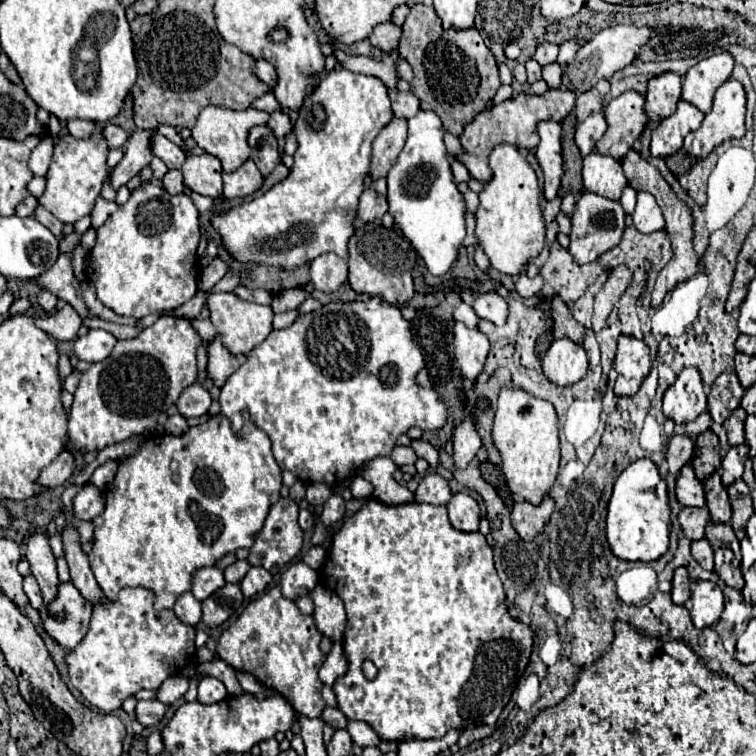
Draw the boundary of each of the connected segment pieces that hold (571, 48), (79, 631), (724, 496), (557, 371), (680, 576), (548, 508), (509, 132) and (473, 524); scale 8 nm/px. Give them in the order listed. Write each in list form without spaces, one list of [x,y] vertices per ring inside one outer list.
[[[573,36],[573,38],[565,40],[565,42],[561,44],[561,52],[559,52],[557,62],[559,62],[561,66],[567,66],[567,64],[575,58],[575,54],[579,52],[579,48],[581,48],[581,40],[579,40],[579,36]]]
[[[59,584],[59,594],[45,610],[43,626],[67,650],[75,648],[87,634],[93,606],[71,584]]]
[[[715,472],[705,480],[705,498],[707,498],[707,508],[711,522],[723,522],[727,524],[731,520],[731,502],[727,488],[721,482],[721,474]]]
[[[569,338],[555,340],[541,364],[549,382],[557,386],[571,386],[587,374],[587,354],[581,344]]]
[[[679,566],[679,568],[675,570],[671,596],[673,596],[673,602],[675,602],[675,604],[687,602],[689,596],[691,596],[691,580],[689,580],[689,572],[687,572],[687,568],[683,568],[683,566]]]
[[[545,496],[543,502],[539,506],[533,506],[529,502],[519,502],[513,506],[511,512],[511,520],[513,520],[513,528],[517,530],[517,534],[523,540],[533,540],[537,534],[543,532],[545,524],[549,522],[549,516],[555,508],[555,500]]]
[[[549,88],[545,94],[535,96],[535,94],[519,94],[511,100],[505,100],[503,104],[495,104],[491,110],[483,110],[481,114],[475,116],[473,122],[465,124],[463,134],[459,136],[463,154],[457,156],[461,164],[469,170],[469,174],[481,182],[487,182],[491,178],[491,168],[485,166],[485,156],[491,152],[491,146],[499,142],[511,142],[519,148],[535,148],[539,144],[539,134],[537,134],[537,122],[541,120],[555,120],[561,122],[571,110],[575,108],[575,92],[567,88]]]
[[[463,492],[453,494],[453,498],[447,504],[447,510],[449,510],[451,524],[457,530],[461,530],[461,532],[479,530],[479,518],[481,518],[479,504],[469,494],[463,494]]]

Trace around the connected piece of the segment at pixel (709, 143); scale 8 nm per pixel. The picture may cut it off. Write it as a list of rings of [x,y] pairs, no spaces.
[[[729,78],[725,80],[717,92],[715,92],[715,100],[713,100],[713,110],[709,114],[705,114],[701,128],[687,134],[683,148],[687,150],[687,154],[697,156],[697,158],[705,158],[707,154],[711,154],[719,144],[723,144],[725,140],[733,140],[733,138],[741,138],[745,134],[745,90],[741,86],[739,80]]]

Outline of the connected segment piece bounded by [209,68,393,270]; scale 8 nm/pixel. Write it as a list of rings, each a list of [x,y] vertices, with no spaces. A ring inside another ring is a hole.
[[[335,68],[321,78],[317,90],[313,90],[307,98],[309,101],[305,100],[299,122],[295,124],[299,148],[293,156],[295,164],[291,168],[291,174],[259,198],[243,202],[227,214],[215,214],[209,218],[211,226],[219,232],[225,248],[243,264],[263,262],[293,270],[305,260],[313,260],[315,256],[325,252],[335,252],[344,259],[348,257],[347,244],[353,234],[353,214],[359,204],[359,196],[365,190],[363,180],[369,174],[371,144],[393,118],[389,92],[387,86],[375,76]]]

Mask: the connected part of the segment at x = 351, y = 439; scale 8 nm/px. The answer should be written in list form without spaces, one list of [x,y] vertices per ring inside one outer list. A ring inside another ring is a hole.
[[[373,296],[369,300],[361,300],[361,302],[329,302],[319,310],[313,310],[309,314],[299,316],[291,326],[283,328],[283,330],[273,330],[265,342],[261,342],[259,346],[255,346],[249,352],[249,358],[245,364],[241,364],[239,370],[235,370],[229,380],[225,382],[225,386],[221,388],[221,396],[219,396],[219,404],[221,404],[221,414],[225,414],[231,424],[233,430],[237,430],[239,426],[239,414],[243,410],[247,410],[253,418],[253,422],[267,432],[267,436],[273,442],[273,456],[277,460],[277,464],[283,470],[291,470],[299,480],[303,482],[323,482],[323,484],[343,484],[347,480],[351,480],[355,474],[361,472],[361,468],[371,462],[373,458],[379,456],[391,456],[391,450],[395,448],[395,442],[401,434],[405,434],[409,428],[417,426],[421,430],[433,430],[433,428],[443,428],[443,424],[447,422],[447,408],[445,402],[441,400],[441,396],[435,390],[425,390],[419,388],[415,378],[419,374],[419,370],[425,366],[423,354],[419,350],[419,346],[413,342],[413,332],[411,332],[411,322],[403,318],[401,310],[397,306],[391,306],[387,302],[381,302],[379,296]]]

